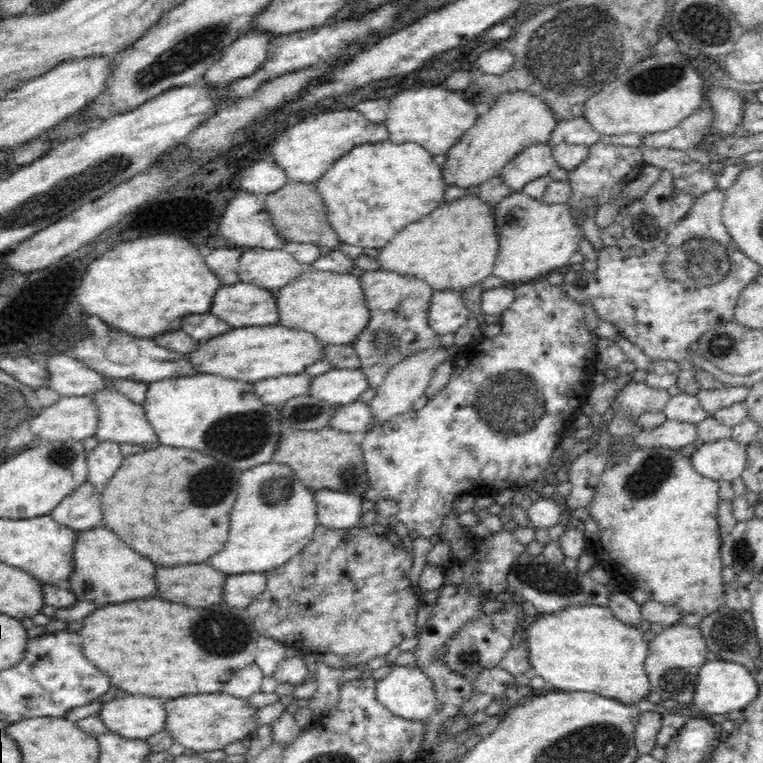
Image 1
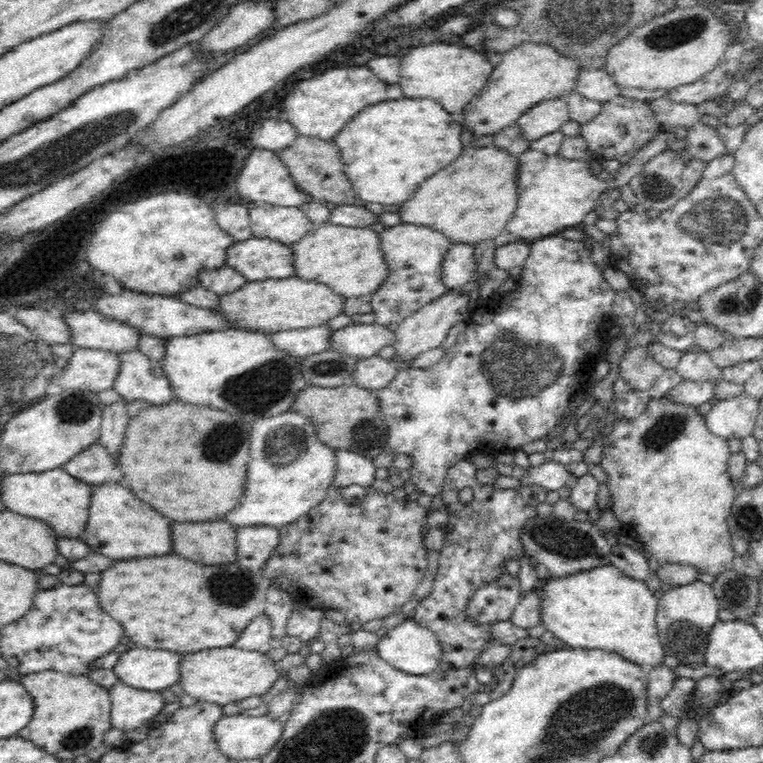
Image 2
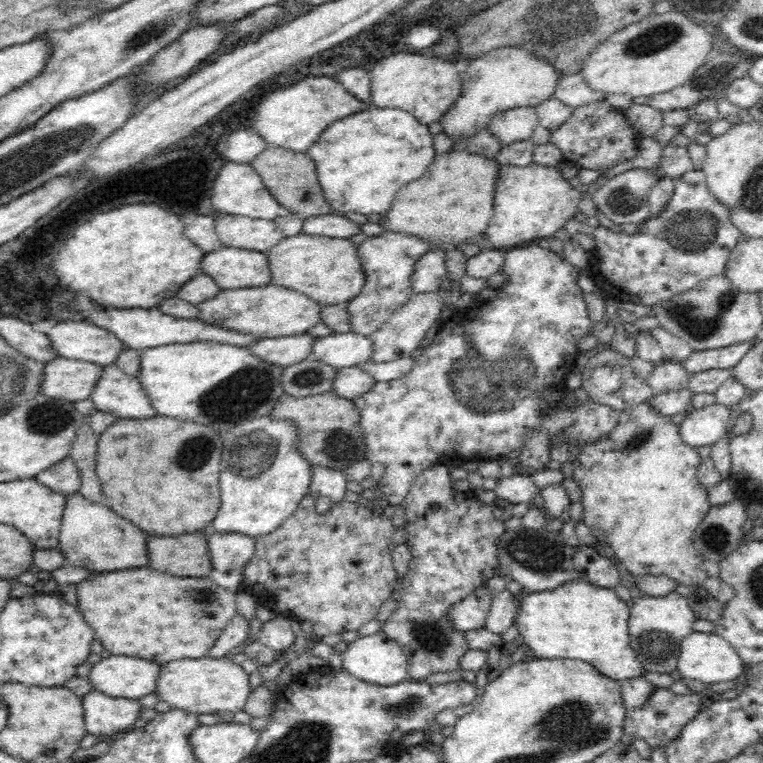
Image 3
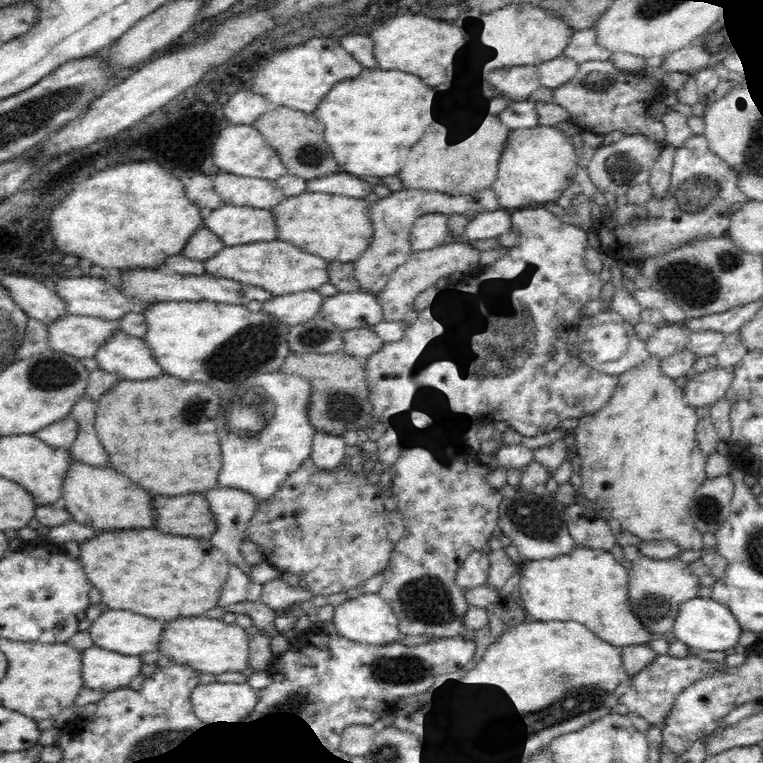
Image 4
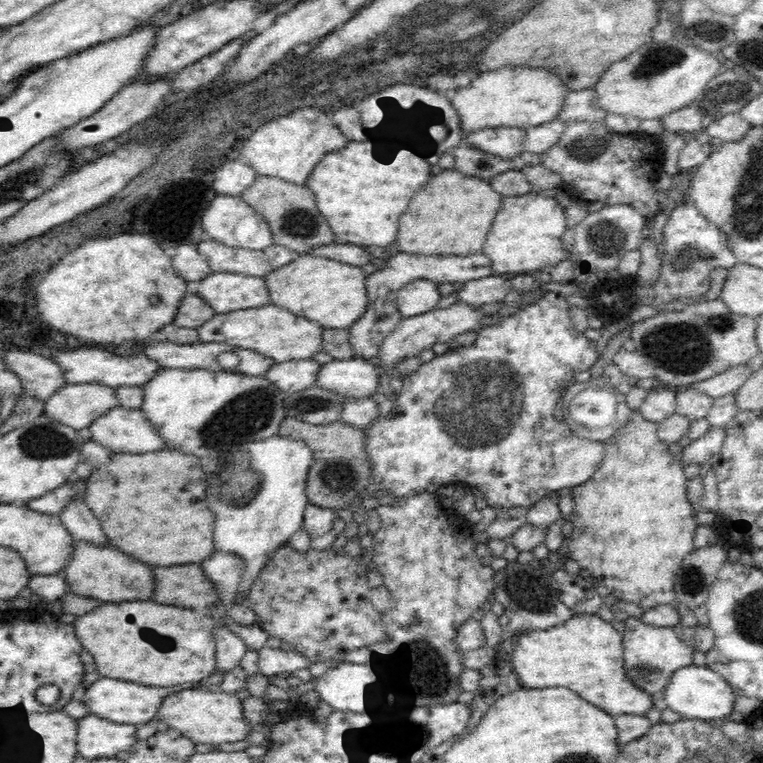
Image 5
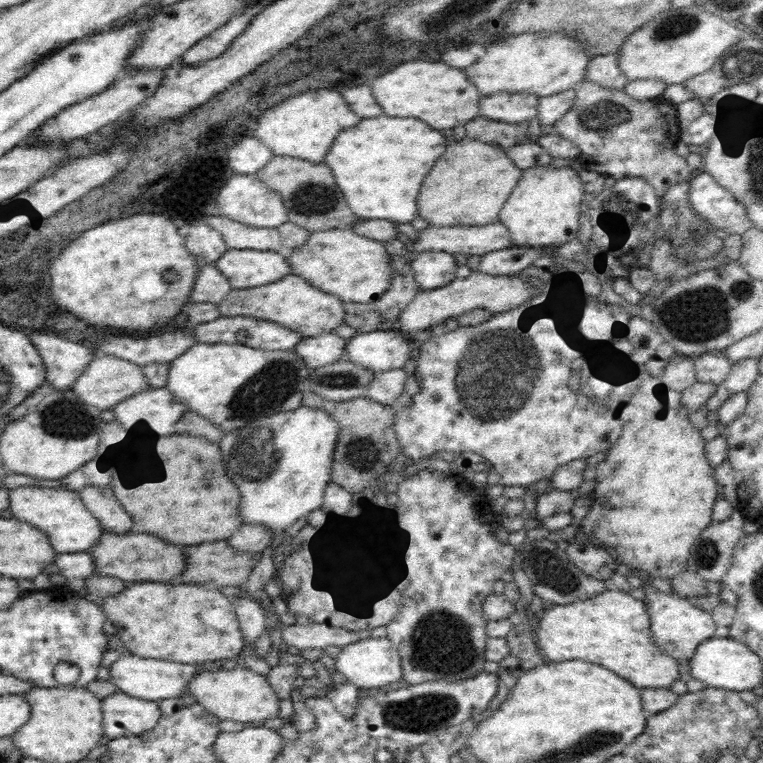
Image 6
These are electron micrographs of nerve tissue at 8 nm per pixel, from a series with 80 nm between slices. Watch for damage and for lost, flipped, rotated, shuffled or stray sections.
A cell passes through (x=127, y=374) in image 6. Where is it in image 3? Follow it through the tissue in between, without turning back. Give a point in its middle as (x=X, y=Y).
(x=69, y=380)

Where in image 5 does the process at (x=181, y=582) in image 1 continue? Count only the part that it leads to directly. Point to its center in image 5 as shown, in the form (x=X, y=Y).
(x=186, y=586)

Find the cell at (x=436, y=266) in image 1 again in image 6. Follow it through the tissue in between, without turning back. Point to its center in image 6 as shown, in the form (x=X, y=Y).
(x=471, y=182)

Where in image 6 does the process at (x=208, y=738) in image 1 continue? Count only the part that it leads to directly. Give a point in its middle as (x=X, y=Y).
(x=240, y=695)

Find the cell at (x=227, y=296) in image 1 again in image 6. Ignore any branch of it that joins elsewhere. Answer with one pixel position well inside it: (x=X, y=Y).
(x=241, y=268)

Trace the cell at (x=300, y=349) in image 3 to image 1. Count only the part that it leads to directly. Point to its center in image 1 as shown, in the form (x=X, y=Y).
(x=275, y=391)

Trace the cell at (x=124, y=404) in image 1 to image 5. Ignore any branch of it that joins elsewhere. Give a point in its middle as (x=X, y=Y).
(x=123, y=430)

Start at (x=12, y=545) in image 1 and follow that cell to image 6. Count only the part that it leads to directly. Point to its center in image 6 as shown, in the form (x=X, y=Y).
(x=59, y=512)

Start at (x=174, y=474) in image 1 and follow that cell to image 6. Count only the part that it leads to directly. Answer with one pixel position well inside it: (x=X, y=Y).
(x=177, y=487)

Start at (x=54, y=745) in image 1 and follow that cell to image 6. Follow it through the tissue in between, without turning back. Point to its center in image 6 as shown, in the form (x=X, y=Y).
(x=64, y=724)

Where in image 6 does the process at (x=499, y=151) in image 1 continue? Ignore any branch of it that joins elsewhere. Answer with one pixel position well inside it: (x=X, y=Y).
(x=544, y=65)

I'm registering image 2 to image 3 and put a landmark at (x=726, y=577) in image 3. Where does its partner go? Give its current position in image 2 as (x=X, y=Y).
(x=758, y=566)

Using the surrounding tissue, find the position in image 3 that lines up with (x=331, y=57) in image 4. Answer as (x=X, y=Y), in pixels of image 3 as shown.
(x=329, y=98)

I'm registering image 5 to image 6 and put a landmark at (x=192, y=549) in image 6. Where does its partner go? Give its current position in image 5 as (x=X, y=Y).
(x=174, y=573)

